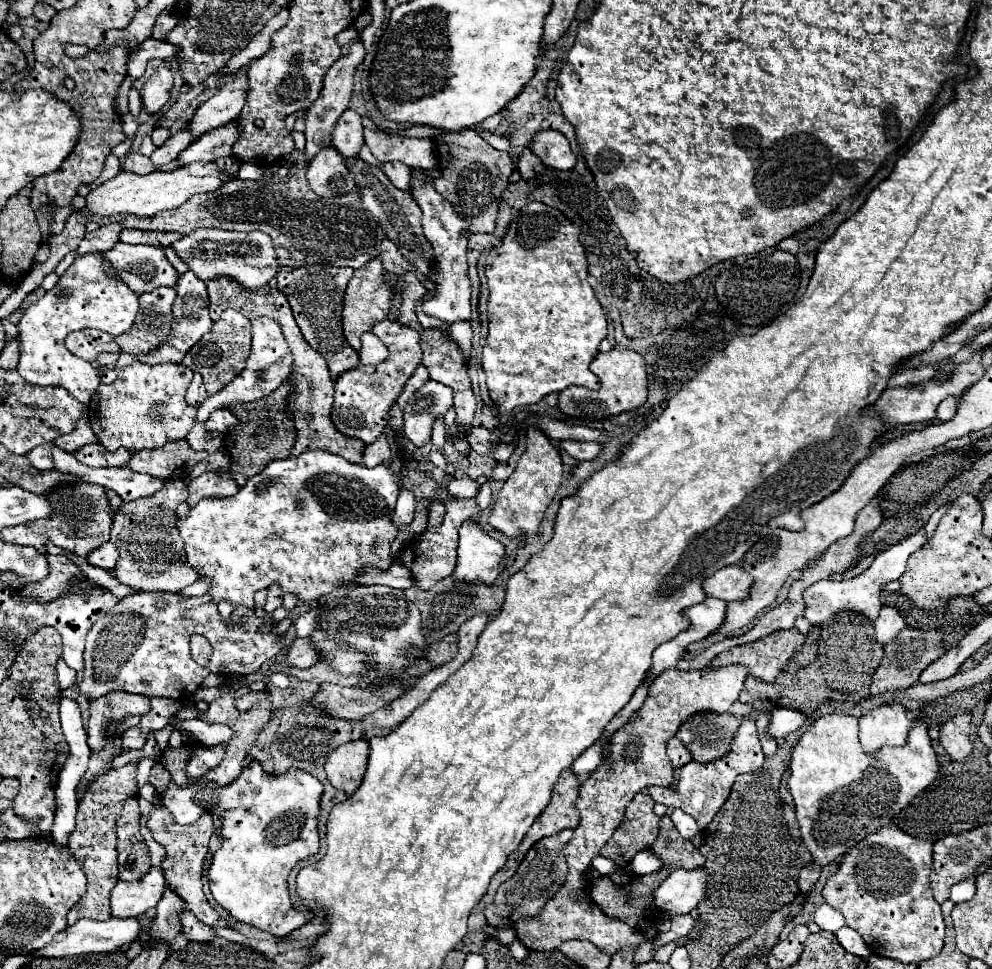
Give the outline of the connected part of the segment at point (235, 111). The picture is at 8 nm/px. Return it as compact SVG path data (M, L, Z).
M240 71L236 73L234 81L220 87L216 95L212 95L206 103L202 103L196 109L194 117L188 123L188 131L192 133L192 137L206 135L208 131L234 121L244 107L246 89L248 89L246 71Z

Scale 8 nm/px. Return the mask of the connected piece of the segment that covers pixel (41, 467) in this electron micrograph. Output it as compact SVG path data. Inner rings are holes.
M46 443L46 445L40 445L40 447L32 449L32 453L26 455L28 461L32 463L32 467L36 467L38 471L48 471L48 469L52 469L50 447L52 447L52 443Z

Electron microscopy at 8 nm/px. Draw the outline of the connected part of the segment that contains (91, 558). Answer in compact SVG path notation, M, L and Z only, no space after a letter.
M110 541L100 545L96 551L92 551L88 555L88 563L94 567L100 567L100 569L114 569L116 561L118 561L118 551Z

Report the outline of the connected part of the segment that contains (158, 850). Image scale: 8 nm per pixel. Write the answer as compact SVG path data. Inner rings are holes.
M190 743L188 749L192 751L186 773L188 773L188 787L178 787L174 781L170 781L168 789L164 793L158 793L154 785L144 785L138 791L138 803L140 803L140 831L142 837L150 849L152 855L152 869L146 877L140 881L124 883L118 881L112 889L112 915L140 915L148 909L156 907L160 901L166 879L162 871L164 861L164 847L160 843L154 843L150 831L146 829L148 815L156 807L168 809L178 823L188 825L194 823L196 817L210 813L212 817L220 819L220 849L214 853L214 867L208 869L208 881L210 891L214 899L220 903L224 911L236 921L248 923L252 927L264 929L272 933L274 937L286 937L294 929L302 927L312 919L312 913L298 911L292 907L288 897L288 883L286 877L290 875L292 867L314 853L318 853L318 805L322 795L322 785L316 777L290 769L284 775L266 775L260 761L250 761L238 779L234 779L232 785L220 787L218 783L208 783L202 777L218 765L220 757L224 757L226 743L206 747L200 743ZM122 903L124 913L122 913ZM138 907L138 909L134 909Z

